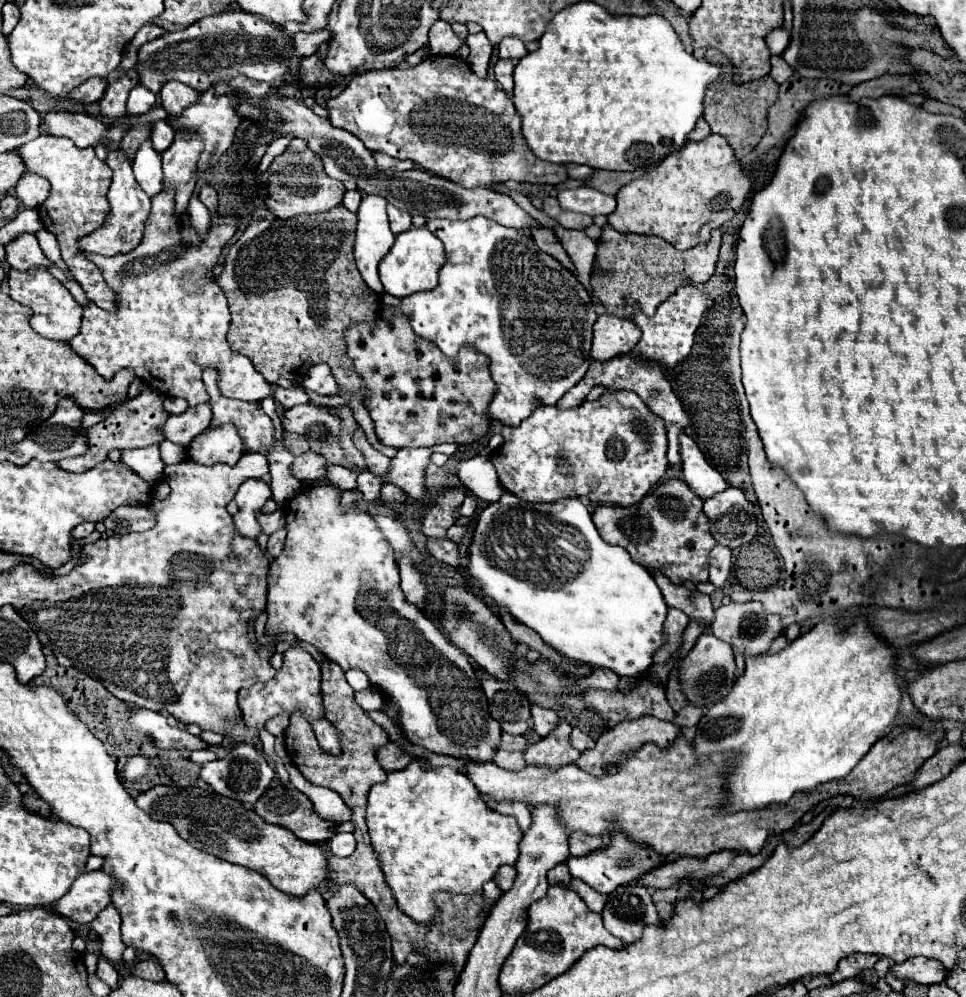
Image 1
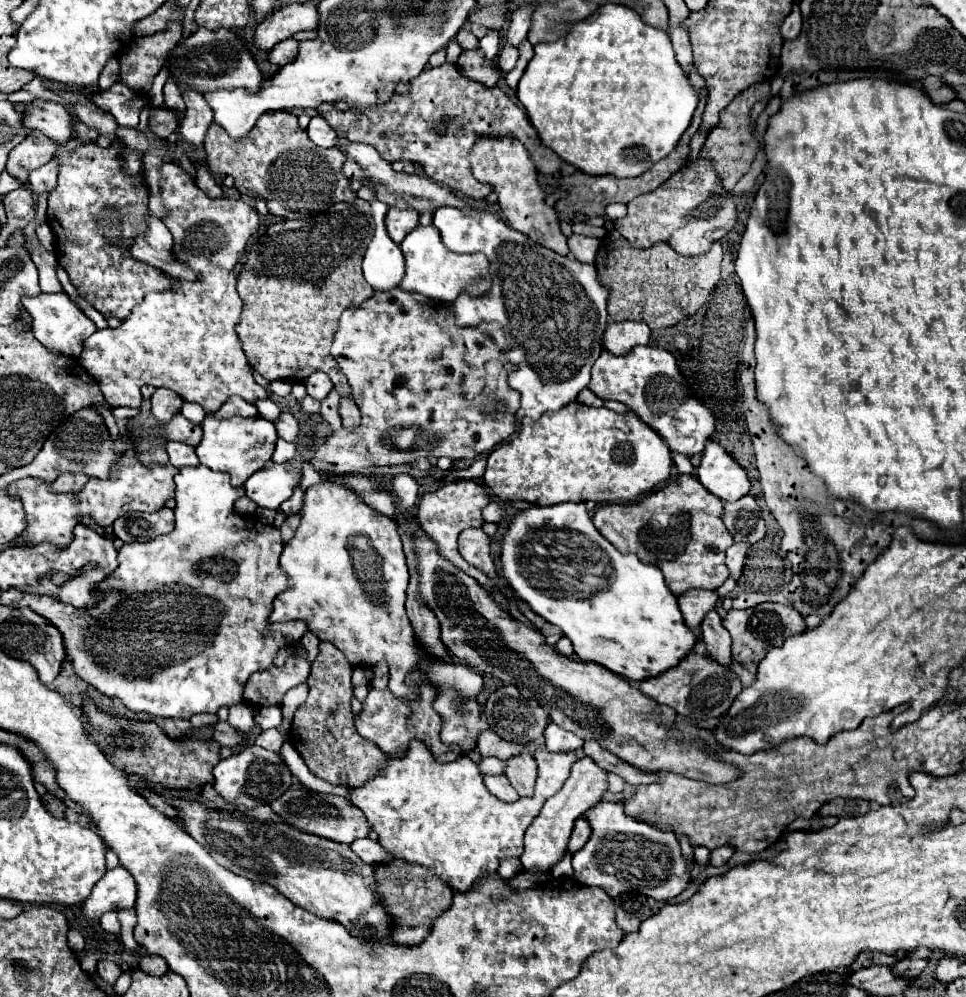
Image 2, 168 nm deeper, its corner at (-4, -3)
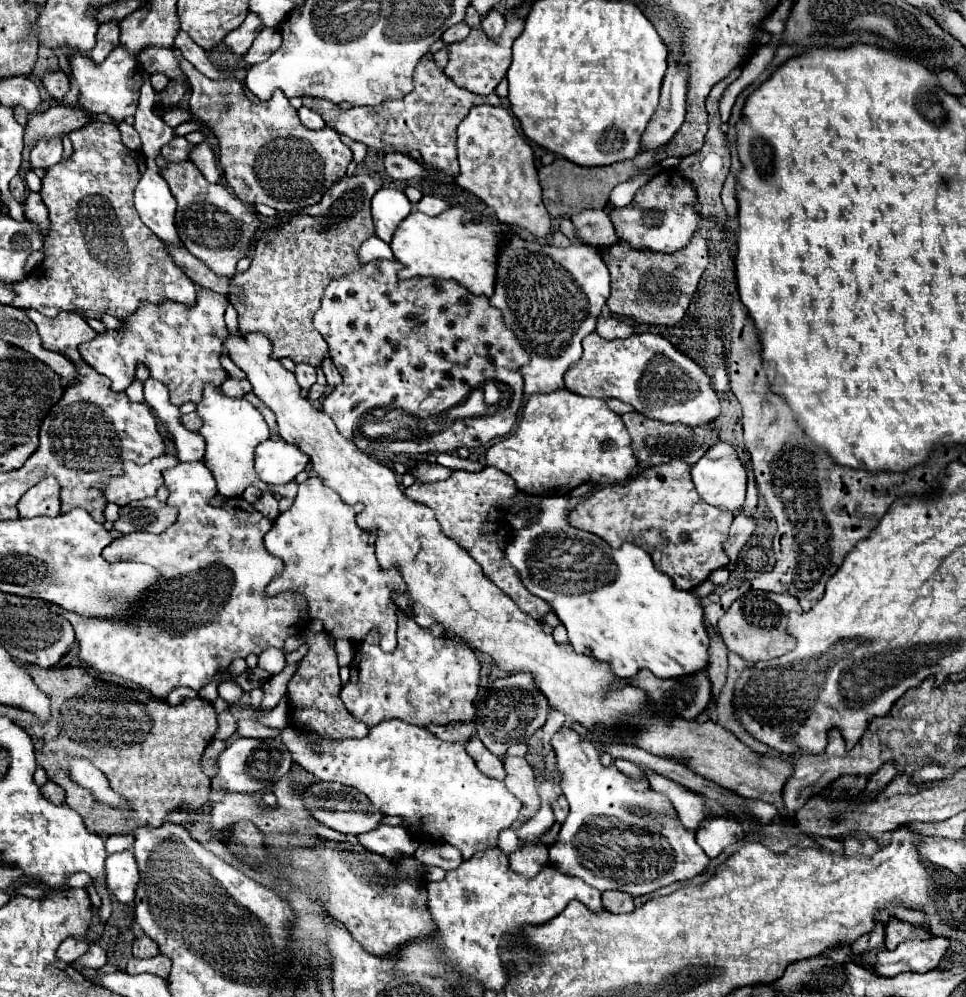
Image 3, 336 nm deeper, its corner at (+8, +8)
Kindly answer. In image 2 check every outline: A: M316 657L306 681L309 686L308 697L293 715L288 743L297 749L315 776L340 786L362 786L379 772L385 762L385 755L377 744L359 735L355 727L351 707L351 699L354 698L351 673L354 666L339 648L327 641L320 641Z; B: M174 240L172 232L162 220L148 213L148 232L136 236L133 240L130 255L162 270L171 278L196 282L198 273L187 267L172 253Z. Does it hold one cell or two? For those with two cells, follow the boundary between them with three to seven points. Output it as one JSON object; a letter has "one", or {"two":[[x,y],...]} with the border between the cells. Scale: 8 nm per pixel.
{"A":"one","B":"one"}

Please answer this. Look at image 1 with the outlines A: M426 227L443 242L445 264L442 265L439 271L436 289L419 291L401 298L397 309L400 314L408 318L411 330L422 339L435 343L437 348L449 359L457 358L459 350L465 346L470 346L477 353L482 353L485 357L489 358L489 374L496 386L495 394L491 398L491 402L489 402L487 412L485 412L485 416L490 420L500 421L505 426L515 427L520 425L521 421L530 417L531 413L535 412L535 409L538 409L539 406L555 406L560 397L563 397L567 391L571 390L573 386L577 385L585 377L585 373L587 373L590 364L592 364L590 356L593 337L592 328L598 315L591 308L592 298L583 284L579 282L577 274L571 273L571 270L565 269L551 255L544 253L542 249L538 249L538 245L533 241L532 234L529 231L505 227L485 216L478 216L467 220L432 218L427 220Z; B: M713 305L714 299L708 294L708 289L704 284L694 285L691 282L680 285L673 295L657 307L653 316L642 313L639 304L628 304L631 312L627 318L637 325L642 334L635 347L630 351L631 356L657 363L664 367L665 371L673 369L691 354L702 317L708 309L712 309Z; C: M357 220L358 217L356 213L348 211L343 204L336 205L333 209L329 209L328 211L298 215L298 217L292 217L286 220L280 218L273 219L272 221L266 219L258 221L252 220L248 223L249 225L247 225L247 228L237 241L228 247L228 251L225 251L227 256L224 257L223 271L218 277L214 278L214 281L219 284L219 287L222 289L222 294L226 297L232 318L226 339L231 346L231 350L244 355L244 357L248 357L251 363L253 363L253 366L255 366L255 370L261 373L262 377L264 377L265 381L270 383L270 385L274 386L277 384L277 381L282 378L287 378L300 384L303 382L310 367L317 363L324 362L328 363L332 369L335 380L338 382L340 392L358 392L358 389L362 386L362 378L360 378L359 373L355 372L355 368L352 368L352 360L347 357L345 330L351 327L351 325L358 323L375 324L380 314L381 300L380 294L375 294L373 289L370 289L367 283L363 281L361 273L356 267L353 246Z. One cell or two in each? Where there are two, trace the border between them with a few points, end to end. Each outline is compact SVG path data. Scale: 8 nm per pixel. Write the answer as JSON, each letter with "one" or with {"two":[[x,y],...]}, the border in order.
{"A":"one","B":"one","C":"one"}

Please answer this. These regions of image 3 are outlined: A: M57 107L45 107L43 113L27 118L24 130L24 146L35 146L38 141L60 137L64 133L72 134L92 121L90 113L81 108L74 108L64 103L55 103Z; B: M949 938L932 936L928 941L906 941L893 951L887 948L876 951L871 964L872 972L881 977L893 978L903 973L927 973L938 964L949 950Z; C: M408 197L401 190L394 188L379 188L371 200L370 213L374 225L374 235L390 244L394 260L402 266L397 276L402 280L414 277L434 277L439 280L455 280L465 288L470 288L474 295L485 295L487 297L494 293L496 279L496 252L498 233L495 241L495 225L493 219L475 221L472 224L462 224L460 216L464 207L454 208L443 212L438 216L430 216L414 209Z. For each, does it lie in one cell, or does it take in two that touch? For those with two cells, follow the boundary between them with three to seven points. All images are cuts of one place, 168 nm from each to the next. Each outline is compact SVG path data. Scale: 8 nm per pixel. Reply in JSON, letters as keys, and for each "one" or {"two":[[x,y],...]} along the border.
{"A":"one","B":"one","C":{"two":[[413,207],[394,230],[389,241],[390,243]]}}

